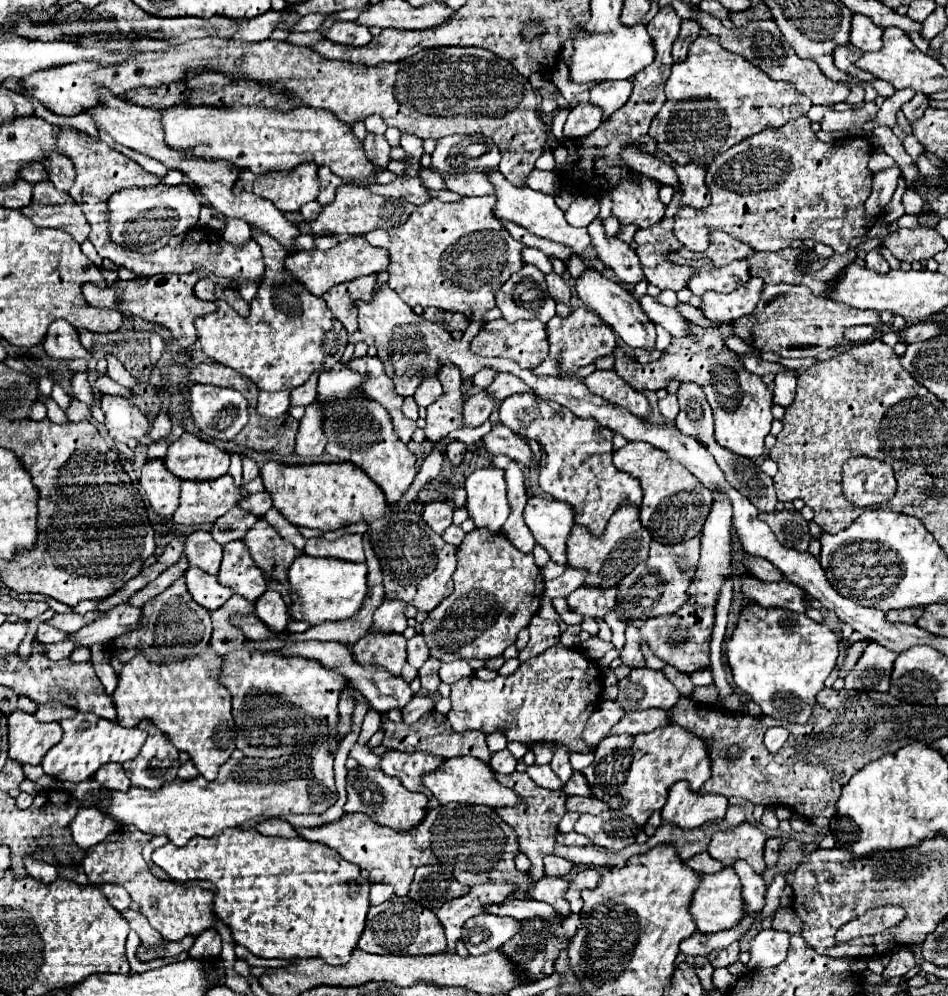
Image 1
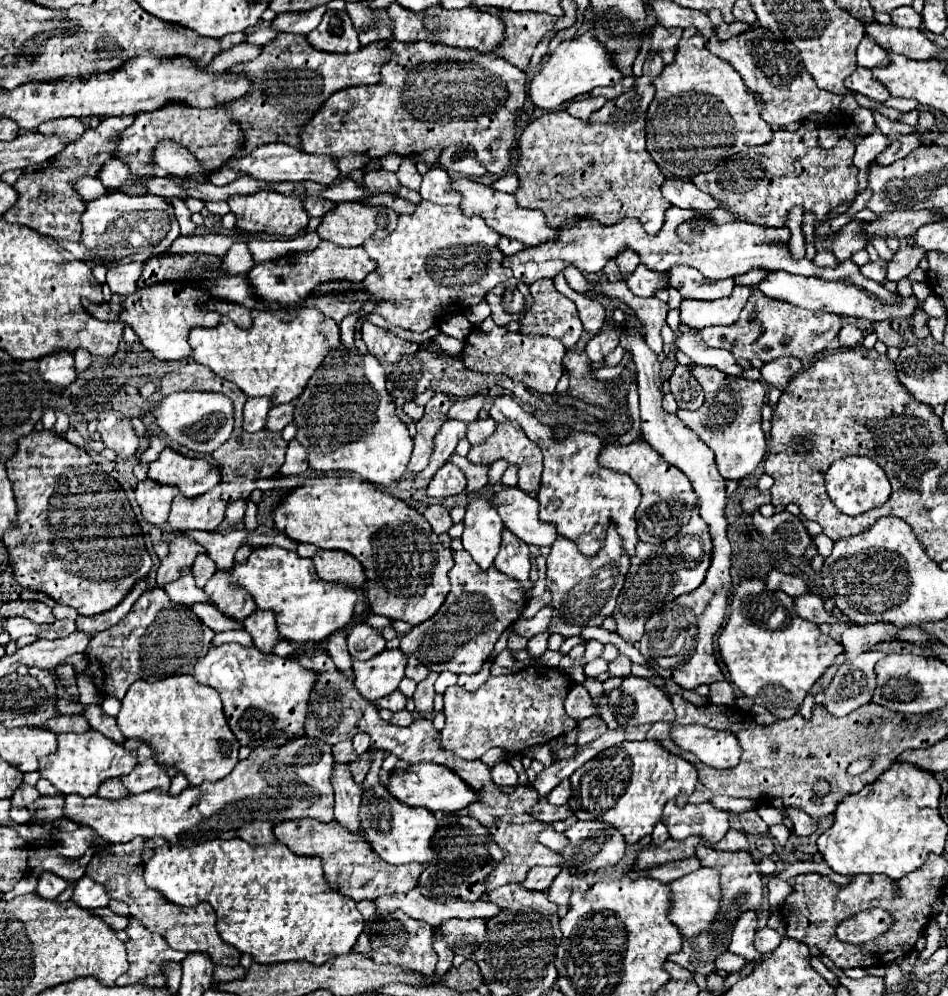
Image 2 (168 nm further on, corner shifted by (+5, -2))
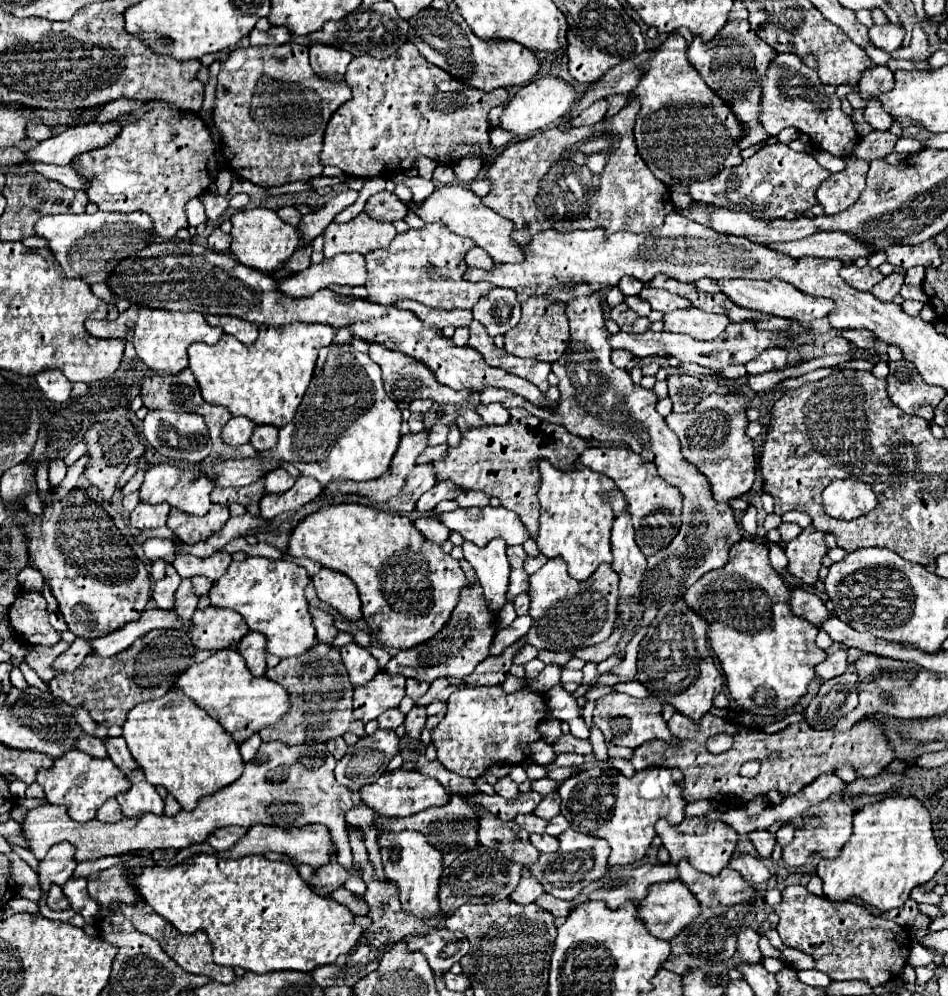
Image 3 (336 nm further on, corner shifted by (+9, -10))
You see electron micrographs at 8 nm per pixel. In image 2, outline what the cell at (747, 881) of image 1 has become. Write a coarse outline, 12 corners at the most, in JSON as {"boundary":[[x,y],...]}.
{"boundary":[[744,914],[732,930],[730,952],[762,962],[754,948],[756,914]]}

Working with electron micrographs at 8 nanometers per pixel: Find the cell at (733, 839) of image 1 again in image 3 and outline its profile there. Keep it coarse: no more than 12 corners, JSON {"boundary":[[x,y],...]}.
{"boundary":[[732,868],[680,880],[702,912],[662,968],[688,974],[736,954],[756,918],[754,888]]}

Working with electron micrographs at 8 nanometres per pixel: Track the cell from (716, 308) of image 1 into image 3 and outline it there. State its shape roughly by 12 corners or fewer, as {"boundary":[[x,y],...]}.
{"boundary":[[698,308],[664,314],[664,330],[716,340],[728,326],[724,314]]}

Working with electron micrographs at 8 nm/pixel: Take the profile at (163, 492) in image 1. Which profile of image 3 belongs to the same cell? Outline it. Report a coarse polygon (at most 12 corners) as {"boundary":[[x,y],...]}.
{"boundary":[[140,502],[130,524],[138,530],[152,530],[166,524],[170,506],[166,502]]}

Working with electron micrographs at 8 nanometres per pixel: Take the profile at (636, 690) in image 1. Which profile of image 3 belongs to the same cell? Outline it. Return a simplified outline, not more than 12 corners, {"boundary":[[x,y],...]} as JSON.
{"boundary":[[612,692],[594,724],[616,746],[672,742],[654,698]]}

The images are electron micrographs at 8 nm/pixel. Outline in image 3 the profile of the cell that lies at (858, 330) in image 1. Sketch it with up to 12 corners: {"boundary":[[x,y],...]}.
{"boundary":[[836,336],[826,342],[826,354],[846,354],[852,344]]}

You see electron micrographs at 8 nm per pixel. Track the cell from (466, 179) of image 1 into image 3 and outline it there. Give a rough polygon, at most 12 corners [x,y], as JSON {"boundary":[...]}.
{"boundary":[[422,176],[406,178],[414,202],[424,202],[436,190],[434,182]]}

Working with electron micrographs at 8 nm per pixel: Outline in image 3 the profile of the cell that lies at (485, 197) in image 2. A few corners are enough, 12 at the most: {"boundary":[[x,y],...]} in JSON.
{"boundary":[[436,188],[410,208],[470,236],[496,262],[522,262],[514,226],[472,190]]}

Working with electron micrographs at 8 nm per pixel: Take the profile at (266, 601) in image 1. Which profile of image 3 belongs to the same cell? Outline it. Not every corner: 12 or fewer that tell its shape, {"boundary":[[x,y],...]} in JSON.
{"boundary":[[248,632],[238,642],[248,670],[266,672],[266,638]]}

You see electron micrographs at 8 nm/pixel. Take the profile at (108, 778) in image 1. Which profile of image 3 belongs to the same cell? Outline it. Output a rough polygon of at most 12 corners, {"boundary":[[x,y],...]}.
{"boundary":[[114,798],[104,802],[96,818],[102,822],[120,820],[118,802]]}

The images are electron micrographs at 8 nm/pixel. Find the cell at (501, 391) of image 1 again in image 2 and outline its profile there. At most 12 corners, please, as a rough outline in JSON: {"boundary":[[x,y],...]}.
{"boundary":[[486,396],[458,398],[448,410],[450,420],[472,422],[488,402]]}

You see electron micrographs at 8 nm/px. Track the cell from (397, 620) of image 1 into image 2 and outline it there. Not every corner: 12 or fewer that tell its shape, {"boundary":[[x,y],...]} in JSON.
{"boundary":[[360,622],[348,632],[352,660],[370,660],[386,640],[376,628]]}

